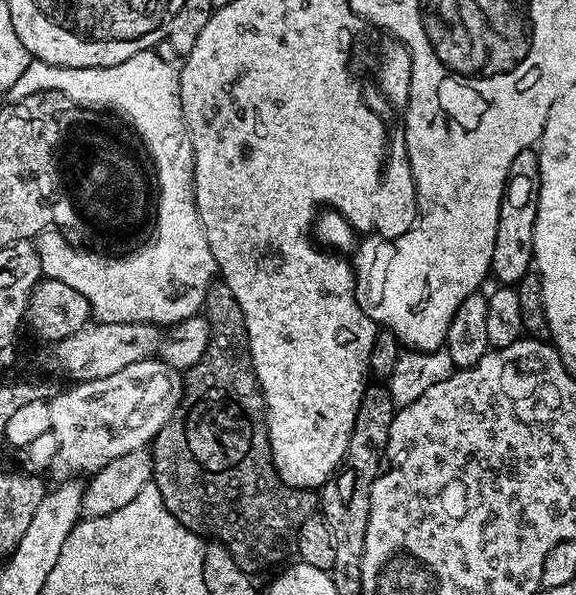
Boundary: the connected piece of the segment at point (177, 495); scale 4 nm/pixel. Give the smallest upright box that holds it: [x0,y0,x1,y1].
[152,282,316,574]

